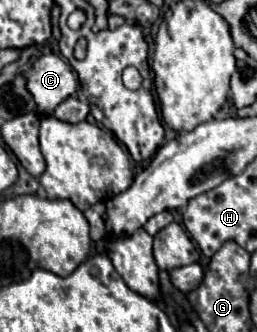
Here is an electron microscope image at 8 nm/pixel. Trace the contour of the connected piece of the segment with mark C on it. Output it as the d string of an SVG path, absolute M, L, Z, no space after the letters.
M46 53L34 61L26 87L36 101L38 115L48 117L64 99L76 93L78 81L62 57Z

